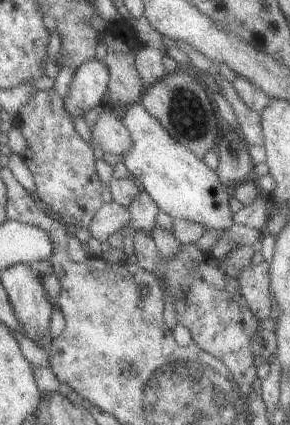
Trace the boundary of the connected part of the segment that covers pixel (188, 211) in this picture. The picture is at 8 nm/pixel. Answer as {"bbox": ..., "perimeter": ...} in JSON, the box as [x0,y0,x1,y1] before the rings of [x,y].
{"bbox":[114,101,234,229],"perimeter":[[[136,101],[132,105],[126,105],[126,107],[116,107],[114,109],[122,121],[122,125],[126,127],[128,135],[130,135],[130,149],[122,155],[122,161],[128,169],[130,175],[136,177],[136,181],[140,183],[142,187],[142,193],[148,193],[150,199],[158,205],[158,211],[164,211],[168,213],[170,217],[174,219],[184,219],[184,221],[192,221],[192,223],[198,223],[198,225],[204,225],[206,229],[228,229],[234,225],[232,221],[232,211],[228,209],[228,191],[220,185],[218,177],[216,177],[216,171],[210,171],[202,159],[198,159],[192,151],[188,151],[184,145],[180,145],[178,141],[174,141],[166,131],[164,127],[152,117],[146,113],[146,109]]]}

